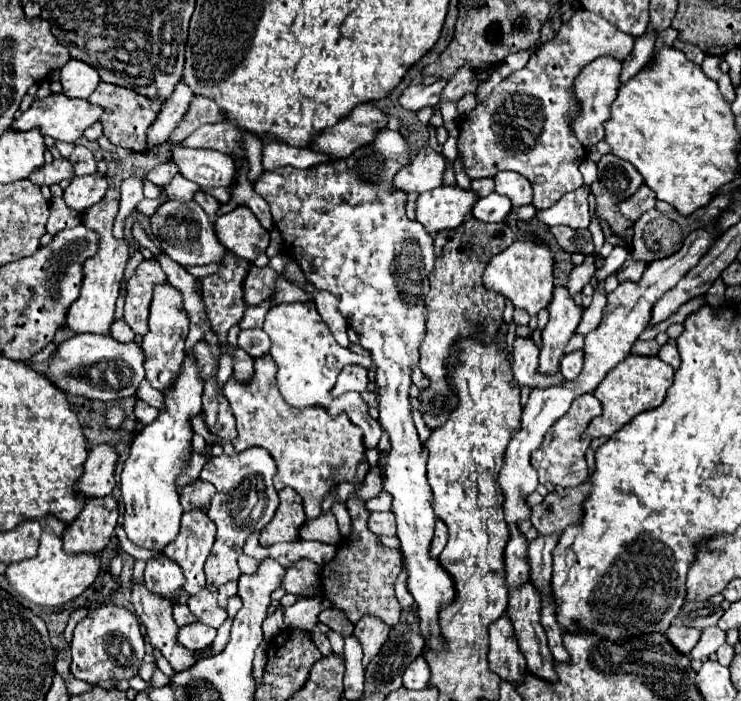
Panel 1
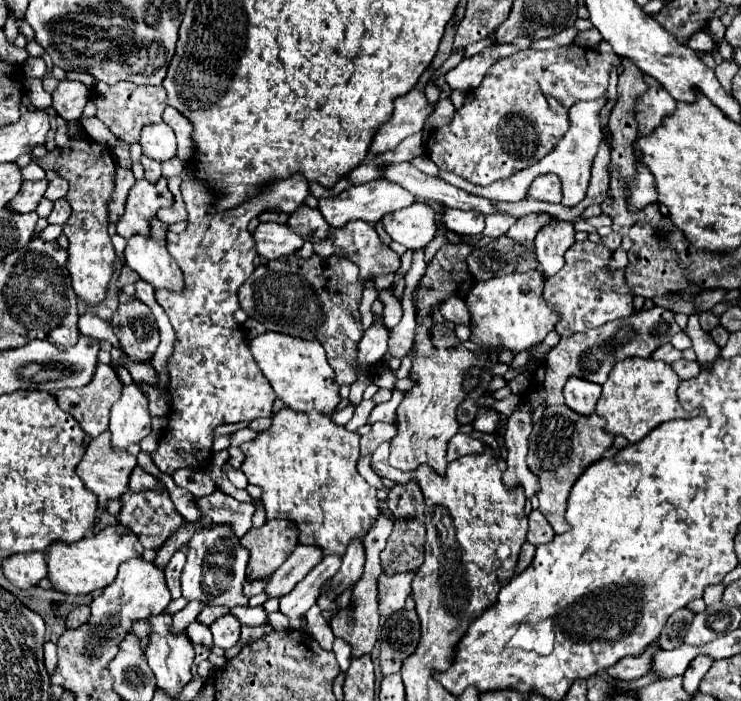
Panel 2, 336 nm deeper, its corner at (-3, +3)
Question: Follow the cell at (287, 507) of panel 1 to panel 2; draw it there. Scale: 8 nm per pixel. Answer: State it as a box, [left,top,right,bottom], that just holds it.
[240,521,298,581]

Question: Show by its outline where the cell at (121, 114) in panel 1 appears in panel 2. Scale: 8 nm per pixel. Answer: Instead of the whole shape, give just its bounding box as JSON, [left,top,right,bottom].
[92,81,166,143]

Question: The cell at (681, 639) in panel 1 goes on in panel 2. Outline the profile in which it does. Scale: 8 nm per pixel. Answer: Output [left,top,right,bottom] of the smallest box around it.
[606,647,652,679]

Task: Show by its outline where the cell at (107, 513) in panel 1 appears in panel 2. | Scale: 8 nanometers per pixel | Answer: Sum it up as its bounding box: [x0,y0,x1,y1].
[78,431,136,511]

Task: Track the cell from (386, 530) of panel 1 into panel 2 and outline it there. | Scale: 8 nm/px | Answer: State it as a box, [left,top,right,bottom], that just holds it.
[266,545,322,597]

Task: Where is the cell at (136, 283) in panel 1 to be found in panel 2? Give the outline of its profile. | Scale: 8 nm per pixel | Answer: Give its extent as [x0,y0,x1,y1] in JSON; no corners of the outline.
[110,301,160,363]

